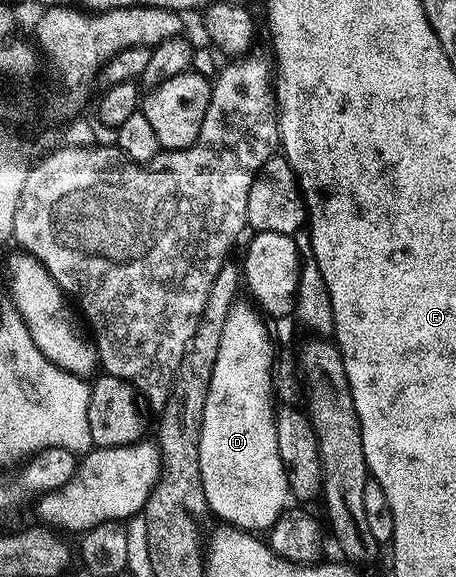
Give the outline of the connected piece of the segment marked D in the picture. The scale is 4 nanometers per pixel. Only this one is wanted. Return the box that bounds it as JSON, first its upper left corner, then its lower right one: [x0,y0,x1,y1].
[201,300,292,532]

